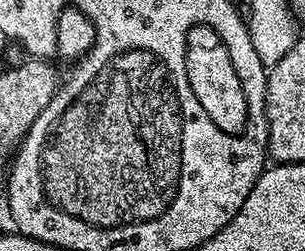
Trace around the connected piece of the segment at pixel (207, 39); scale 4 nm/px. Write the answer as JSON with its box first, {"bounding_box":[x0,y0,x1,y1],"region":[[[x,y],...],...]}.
{"bounding_box":[186,26,248,134],"region":[[[193,26],[186,37],[186,67],[188,68],[188,84],[200,100],[200,108],[208,112],[212,124],[229,134],[242,134],[242,125],[248,122],[246,112],[246,93],[240,84],[240,76],[224,70],[224,51],[218,41],[218,33],[210,26]]]}

